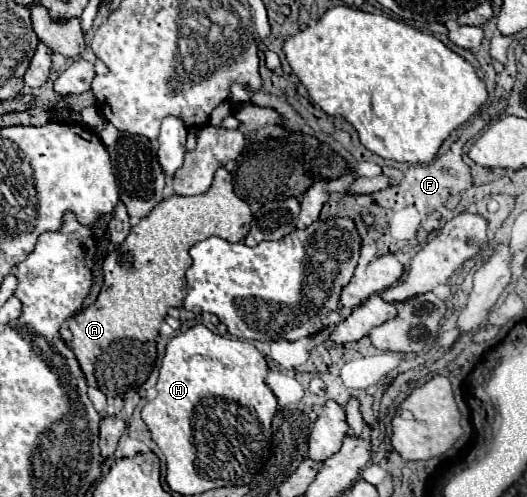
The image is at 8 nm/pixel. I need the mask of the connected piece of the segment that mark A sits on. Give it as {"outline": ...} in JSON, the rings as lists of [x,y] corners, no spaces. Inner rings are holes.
{"outline":[[[218,169],[216,177],[210,185],[210,189],[196,197],[178,197],[172,195],[168,199],[162,199],[150,215],[140,219],[120,243],[110,257],[104,261],[104,287],[98,295],[98,299],[86,307],[84,311],[76,313],[68,319],[68,329],[72,331],[72,351],[80,361],[80,367],[88,379],[90,387],[104,389],[104,395],[108,399],[124,395],[128,389],[140,387],[148,375],[152,373],[152,367],[156,363],[156,337],[162,321],[168,315],[170,307],[182,307],[186,297],[186,269],[190,267],[190,255],[188,249],[204,241],[212,235],[218,235],[220,239],[228,243],[240,243],[250,231],[252,213],[246,201],[238,199],[232,189],[232,175],[226,169]]]}

